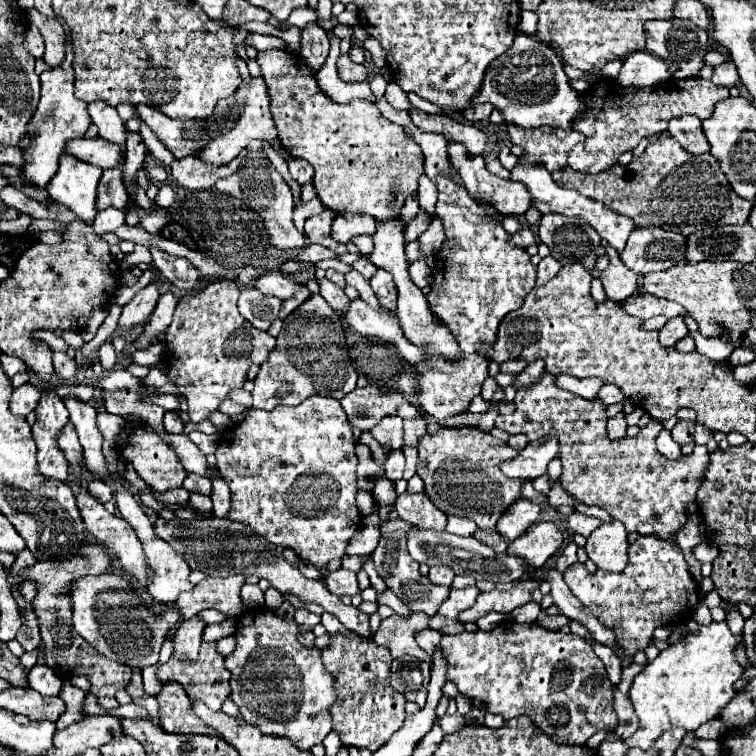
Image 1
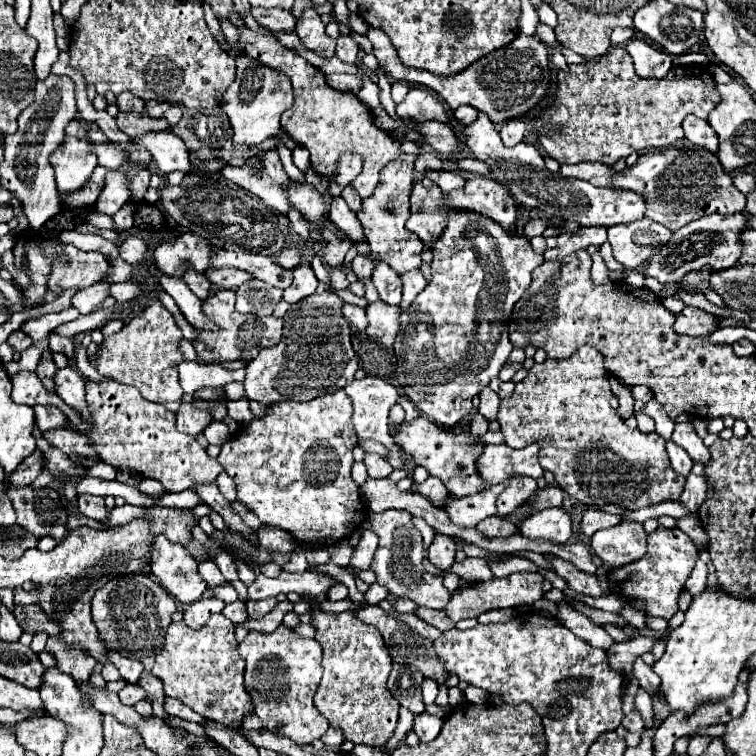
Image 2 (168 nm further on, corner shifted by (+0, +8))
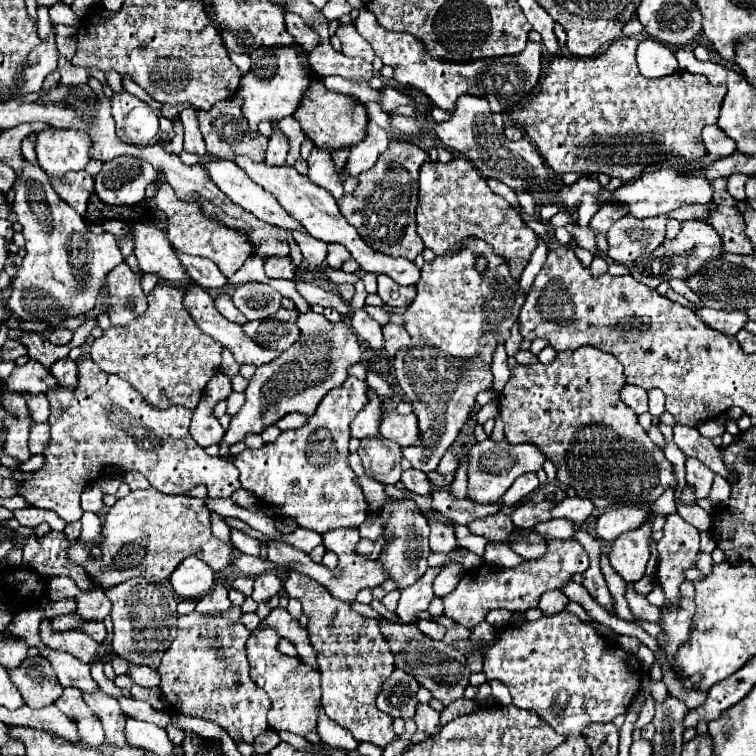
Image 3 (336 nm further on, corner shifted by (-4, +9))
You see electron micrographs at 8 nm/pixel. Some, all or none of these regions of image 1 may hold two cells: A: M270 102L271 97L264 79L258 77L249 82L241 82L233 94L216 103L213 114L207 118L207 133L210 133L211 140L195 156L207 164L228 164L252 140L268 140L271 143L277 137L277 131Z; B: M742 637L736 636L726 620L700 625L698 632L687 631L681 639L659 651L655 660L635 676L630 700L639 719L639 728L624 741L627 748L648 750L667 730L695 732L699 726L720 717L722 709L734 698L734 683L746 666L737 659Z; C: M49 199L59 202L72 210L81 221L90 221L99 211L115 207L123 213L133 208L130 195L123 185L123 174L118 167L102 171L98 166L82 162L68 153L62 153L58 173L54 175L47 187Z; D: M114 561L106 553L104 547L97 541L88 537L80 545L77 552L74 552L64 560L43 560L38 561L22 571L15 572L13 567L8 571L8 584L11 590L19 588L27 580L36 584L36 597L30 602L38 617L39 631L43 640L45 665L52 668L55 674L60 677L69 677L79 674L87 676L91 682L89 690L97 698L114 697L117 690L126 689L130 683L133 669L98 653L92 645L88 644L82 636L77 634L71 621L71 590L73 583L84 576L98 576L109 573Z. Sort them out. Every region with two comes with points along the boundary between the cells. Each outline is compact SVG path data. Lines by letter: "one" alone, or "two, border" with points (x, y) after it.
A: one
B: one
C: two, border (103, 171), (97, 182), (95, 192), (95, 205), (98, 211)
D: one

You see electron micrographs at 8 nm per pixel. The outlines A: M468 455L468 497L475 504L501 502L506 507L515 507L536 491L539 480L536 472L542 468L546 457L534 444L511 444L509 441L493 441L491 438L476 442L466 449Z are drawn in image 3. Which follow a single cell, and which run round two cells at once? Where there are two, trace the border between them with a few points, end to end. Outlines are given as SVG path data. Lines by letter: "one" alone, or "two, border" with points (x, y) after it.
A: two, border (535, 472), (529, 471), (522, 474), (505, 491), (500, 499), (501, 501)

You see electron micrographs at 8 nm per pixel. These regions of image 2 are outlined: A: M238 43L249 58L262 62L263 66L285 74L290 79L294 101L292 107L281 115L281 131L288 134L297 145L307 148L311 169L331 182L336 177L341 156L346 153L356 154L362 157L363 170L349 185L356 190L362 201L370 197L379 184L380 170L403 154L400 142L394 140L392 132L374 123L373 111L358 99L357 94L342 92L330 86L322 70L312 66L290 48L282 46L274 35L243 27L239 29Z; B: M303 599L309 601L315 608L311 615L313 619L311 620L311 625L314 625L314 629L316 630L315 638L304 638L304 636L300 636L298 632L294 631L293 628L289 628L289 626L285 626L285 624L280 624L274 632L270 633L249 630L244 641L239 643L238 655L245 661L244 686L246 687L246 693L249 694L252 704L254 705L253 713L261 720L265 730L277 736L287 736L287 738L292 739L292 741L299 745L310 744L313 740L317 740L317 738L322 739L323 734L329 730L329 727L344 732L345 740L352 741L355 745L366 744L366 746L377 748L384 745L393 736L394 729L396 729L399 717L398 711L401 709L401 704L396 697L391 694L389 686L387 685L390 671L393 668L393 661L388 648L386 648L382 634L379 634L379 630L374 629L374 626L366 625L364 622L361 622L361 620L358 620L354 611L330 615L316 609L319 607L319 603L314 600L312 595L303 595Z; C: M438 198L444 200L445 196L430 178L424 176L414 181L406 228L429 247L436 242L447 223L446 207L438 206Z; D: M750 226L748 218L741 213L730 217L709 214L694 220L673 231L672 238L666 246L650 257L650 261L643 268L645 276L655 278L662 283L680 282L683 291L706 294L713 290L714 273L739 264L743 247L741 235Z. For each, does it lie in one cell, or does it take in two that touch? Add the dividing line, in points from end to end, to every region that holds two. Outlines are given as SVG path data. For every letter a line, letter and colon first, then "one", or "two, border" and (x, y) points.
A: one
B: two, border (315, 638), (322, 648), (322, 675), (312, 698), (315, 707), (330, 726)
C: one
D: two, border (718, 271), (713, 266), (704, 264), (697, 270), (688, 271), (679, 281)

